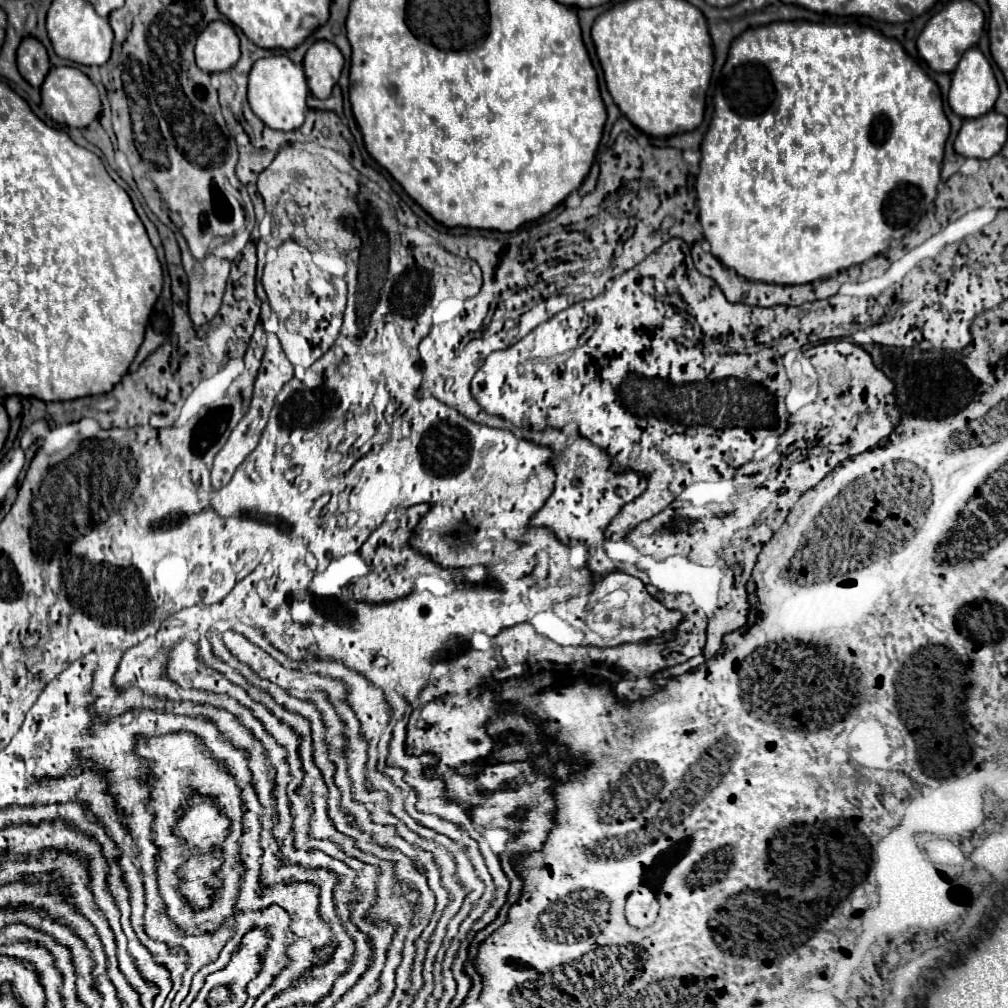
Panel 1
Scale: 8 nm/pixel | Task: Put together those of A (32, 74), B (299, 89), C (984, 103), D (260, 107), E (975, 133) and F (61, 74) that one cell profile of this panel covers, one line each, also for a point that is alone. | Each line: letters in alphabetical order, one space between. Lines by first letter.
A
B D
C
E
F

